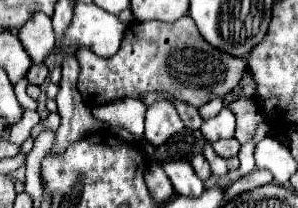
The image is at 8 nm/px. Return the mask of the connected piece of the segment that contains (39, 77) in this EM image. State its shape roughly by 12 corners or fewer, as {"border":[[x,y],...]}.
{"border":[[33,64],[27,72],[29,84],[41,86],[49,70],[45,64]]}

